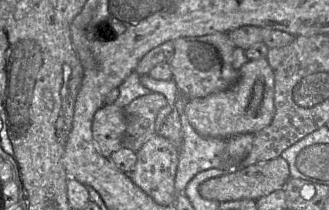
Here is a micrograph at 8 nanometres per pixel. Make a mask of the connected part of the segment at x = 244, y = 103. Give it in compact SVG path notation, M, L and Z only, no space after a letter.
M266 58L248 60L239 69L237 83L224 91L203 98L188 99L184 113L193 128L206 138L230 138L267 127L275 114L274 74Z

